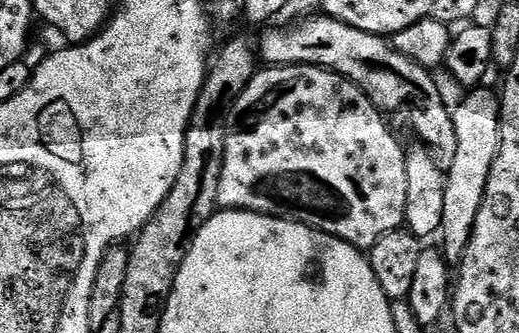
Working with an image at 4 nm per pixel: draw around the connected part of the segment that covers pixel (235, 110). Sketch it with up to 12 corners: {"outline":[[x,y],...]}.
{"outline":[[260,69],[227,111],[224,210],[370,251],[407,150],[348,78]]}

